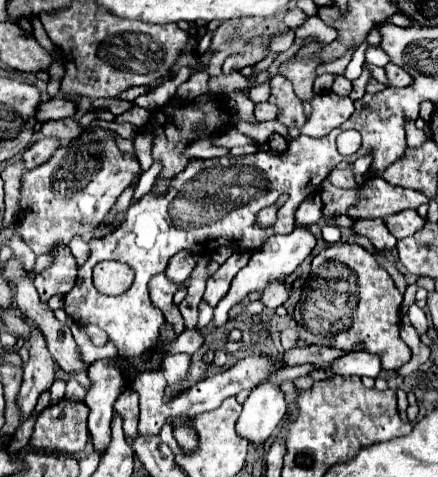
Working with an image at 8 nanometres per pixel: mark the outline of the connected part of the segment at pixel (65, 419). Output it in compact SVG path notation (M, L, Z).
M62 398L36 416L30 446L46 452L78 454L90 440L88 406Z

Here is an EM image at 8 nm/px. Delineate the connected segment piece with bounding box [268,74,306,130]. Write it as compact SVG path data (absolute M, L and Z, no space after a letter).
M278 74L276 78L272 78L270 82L270 98L268 102L278 106L278 122L284 124L288 130L290 128L302 128L306 124L306 116L302 112L302 100L296 96L292 82L286 80L282 74Z

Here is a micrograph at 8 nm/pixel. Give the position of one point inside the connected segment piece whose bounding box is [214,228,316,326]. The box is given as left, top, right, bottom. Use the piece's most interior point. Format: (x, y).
(275, 261)

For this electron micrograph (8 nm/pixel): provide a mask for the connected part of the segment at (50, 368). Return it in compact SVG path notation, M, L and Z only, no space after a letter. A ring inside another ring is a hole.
M38 326L30 328L30 360L24 364L24 382L16 396L16 406L20 408L20 420L26 422L34 412L38 396L48 390L54 382L54 358L48 352L46 338Z

